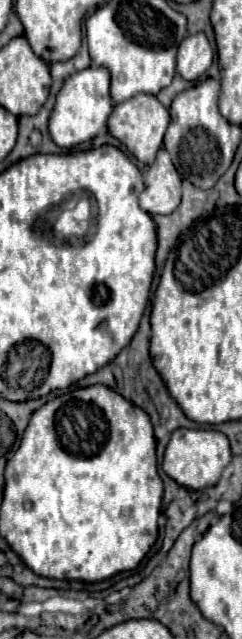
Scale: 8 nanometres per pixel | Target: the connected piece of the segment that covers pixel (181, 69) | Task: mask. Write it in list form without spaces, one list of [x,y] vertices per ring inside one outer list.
[[[200,31],[194,35],[186,35],[184,41],[180,43],[176,69],[186,81],[196,81],[204,71],[208,71],[212,59],[214,59],[214,51],[206,35]]]

